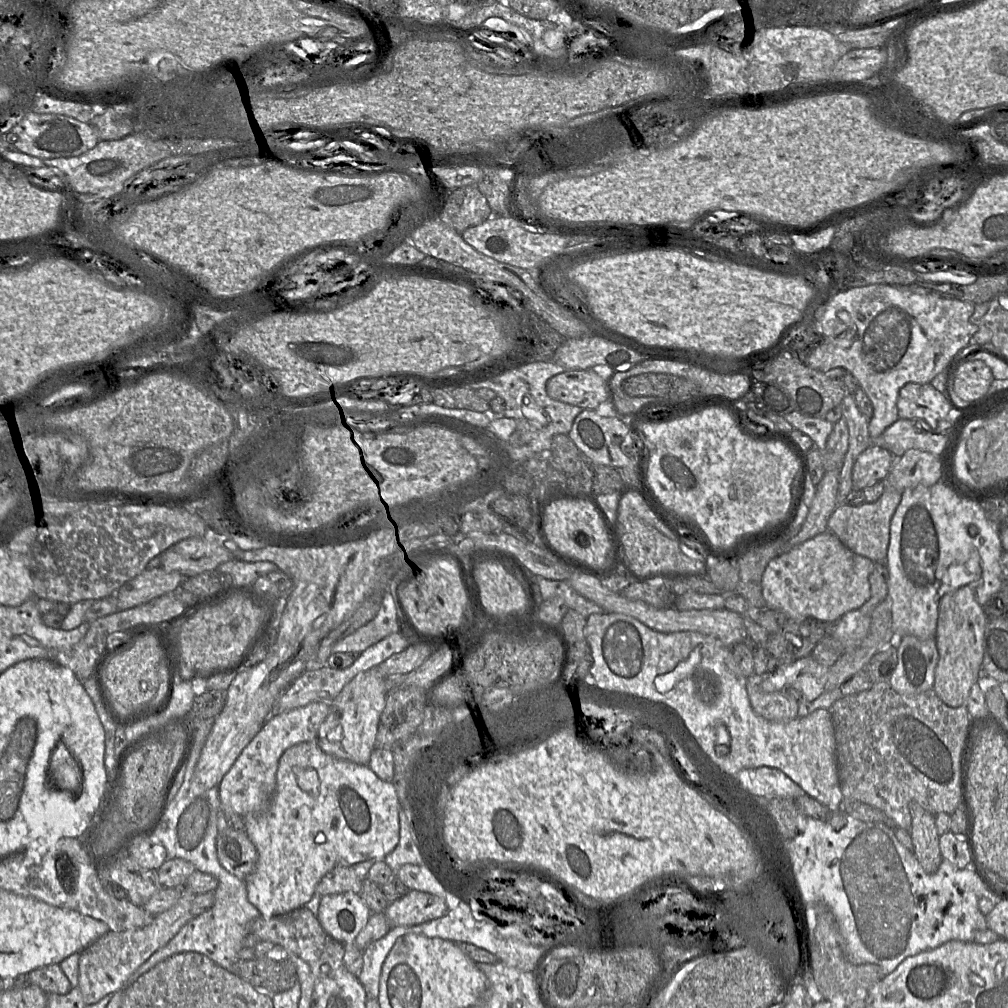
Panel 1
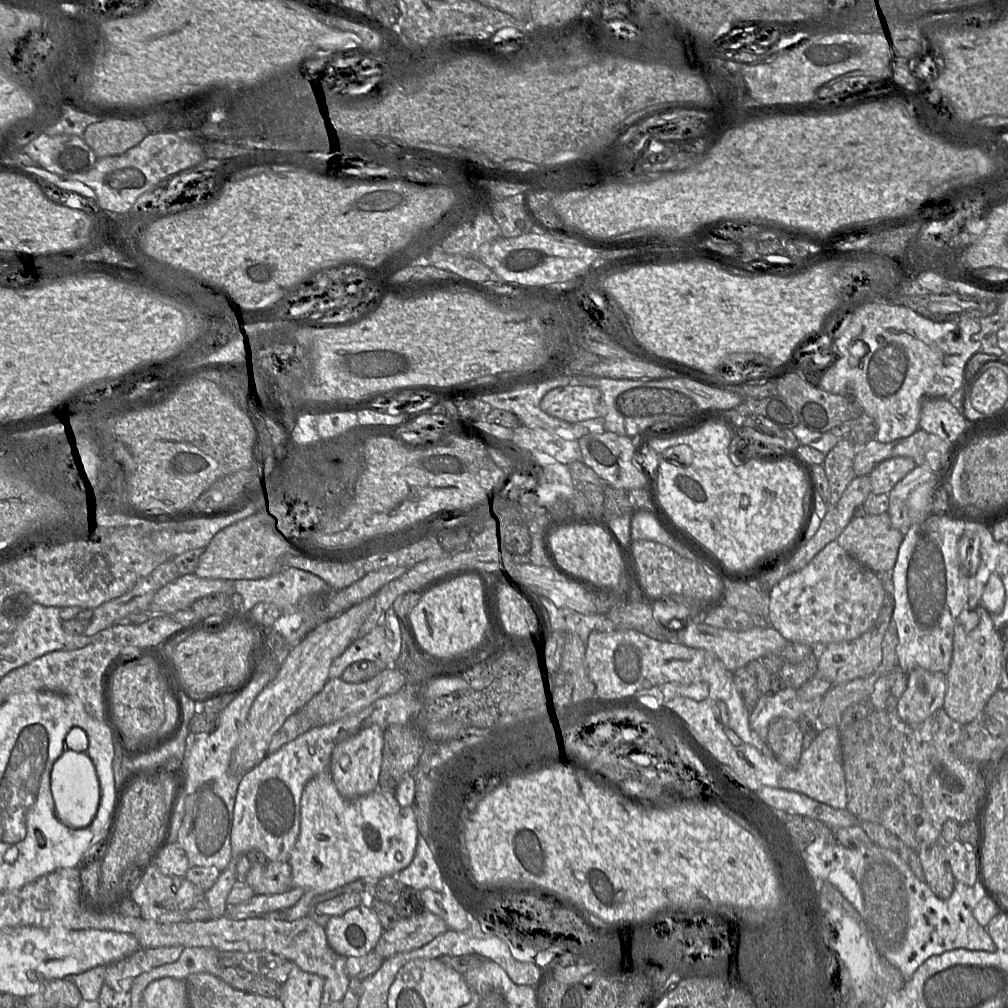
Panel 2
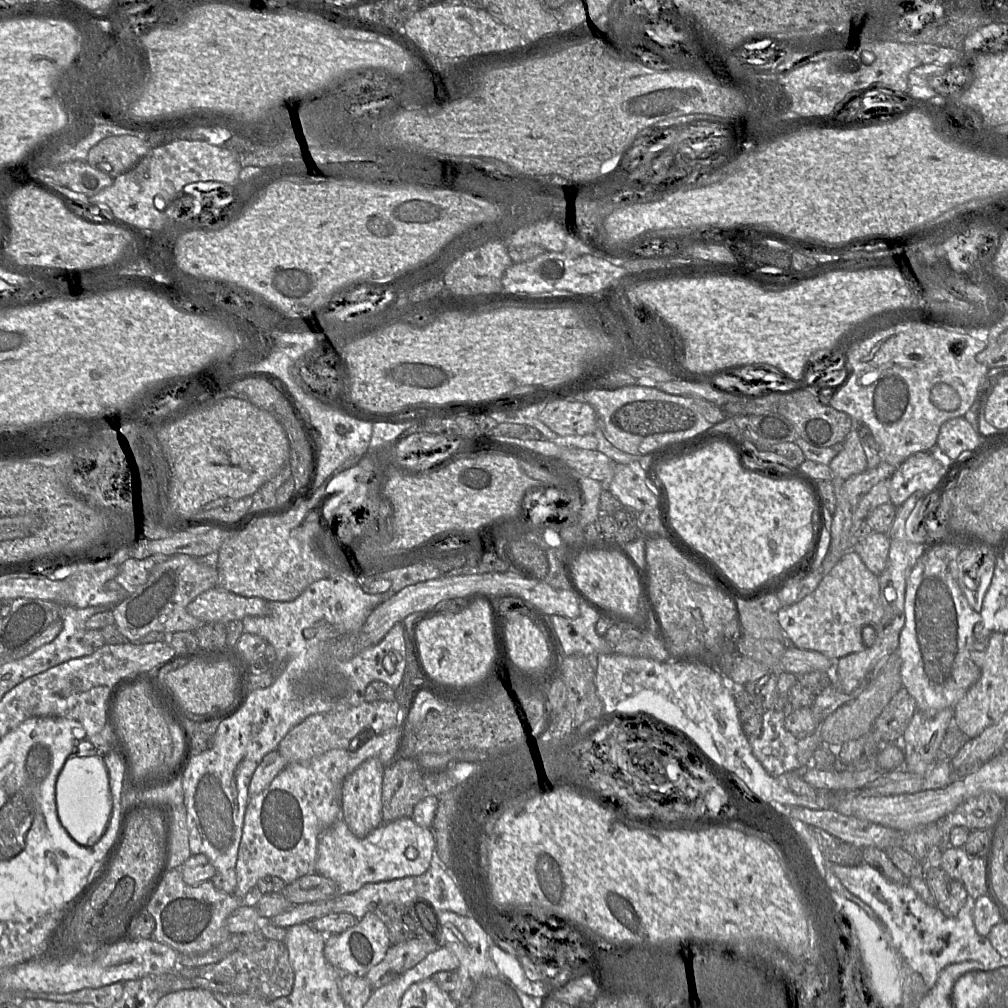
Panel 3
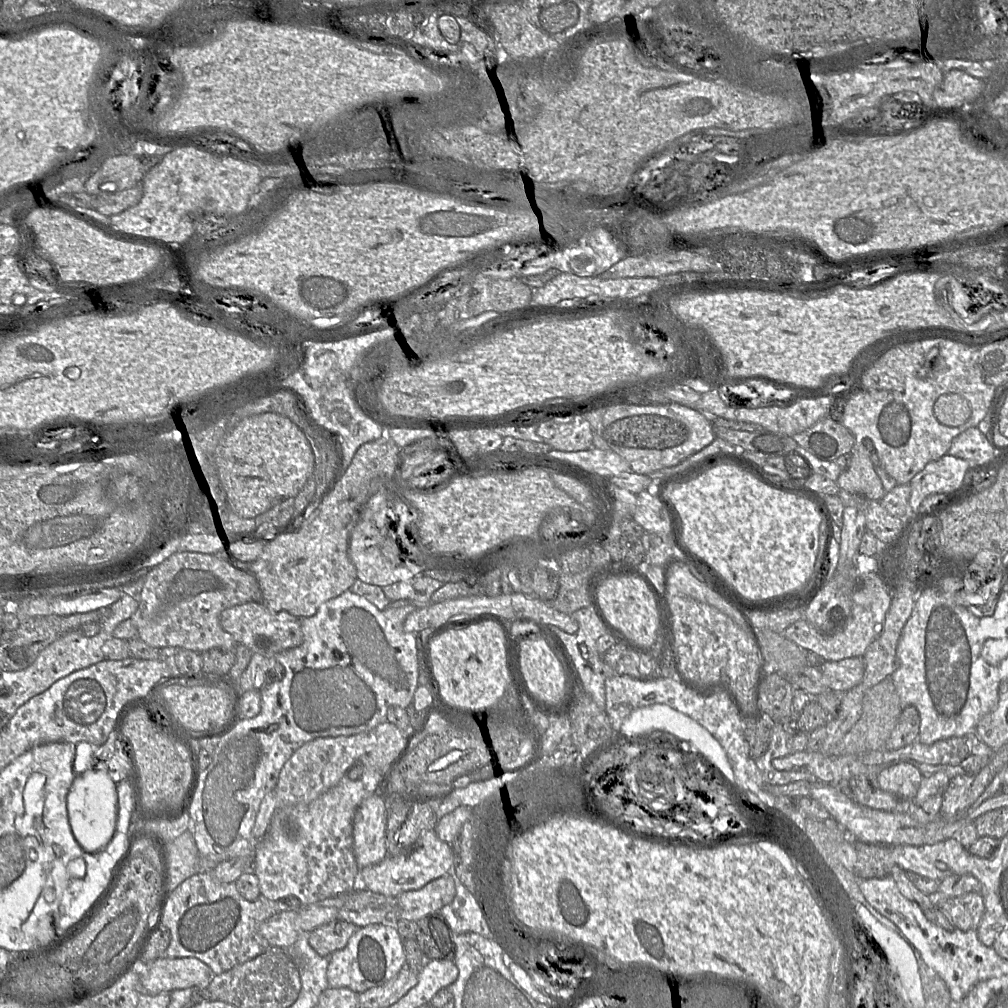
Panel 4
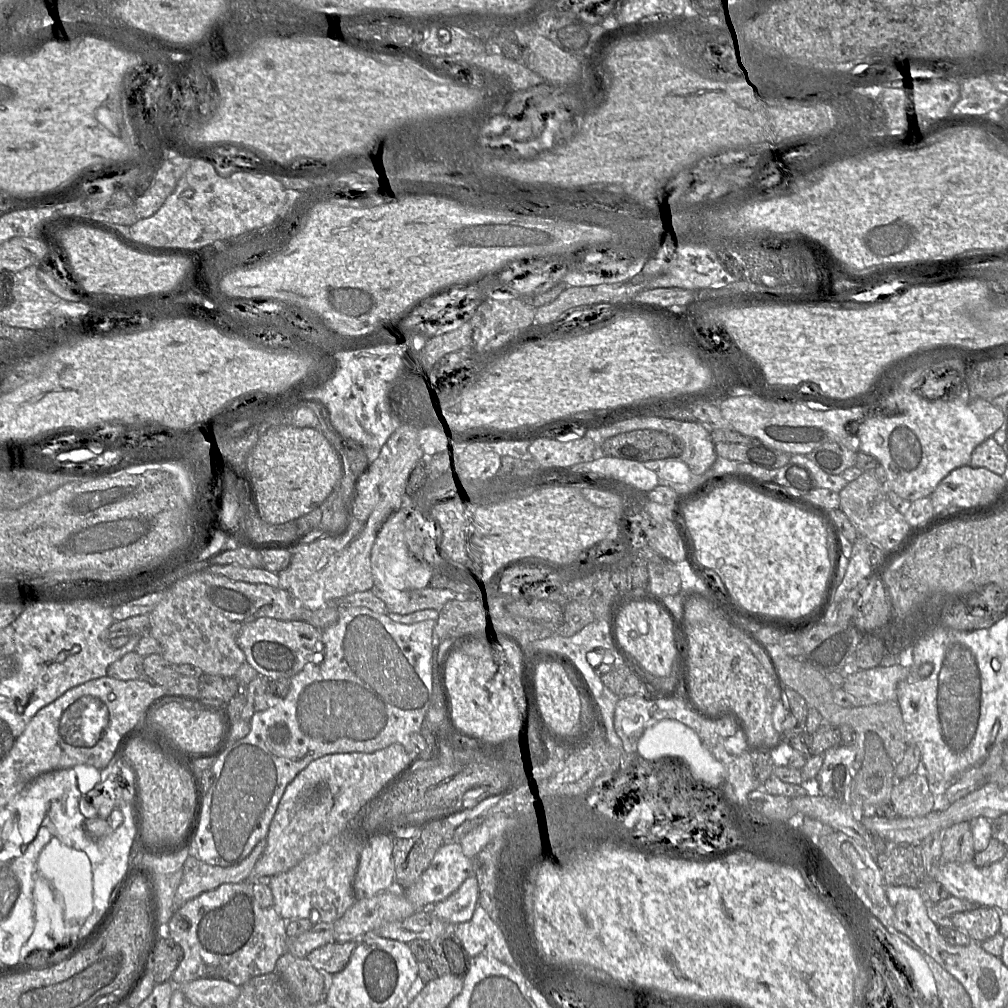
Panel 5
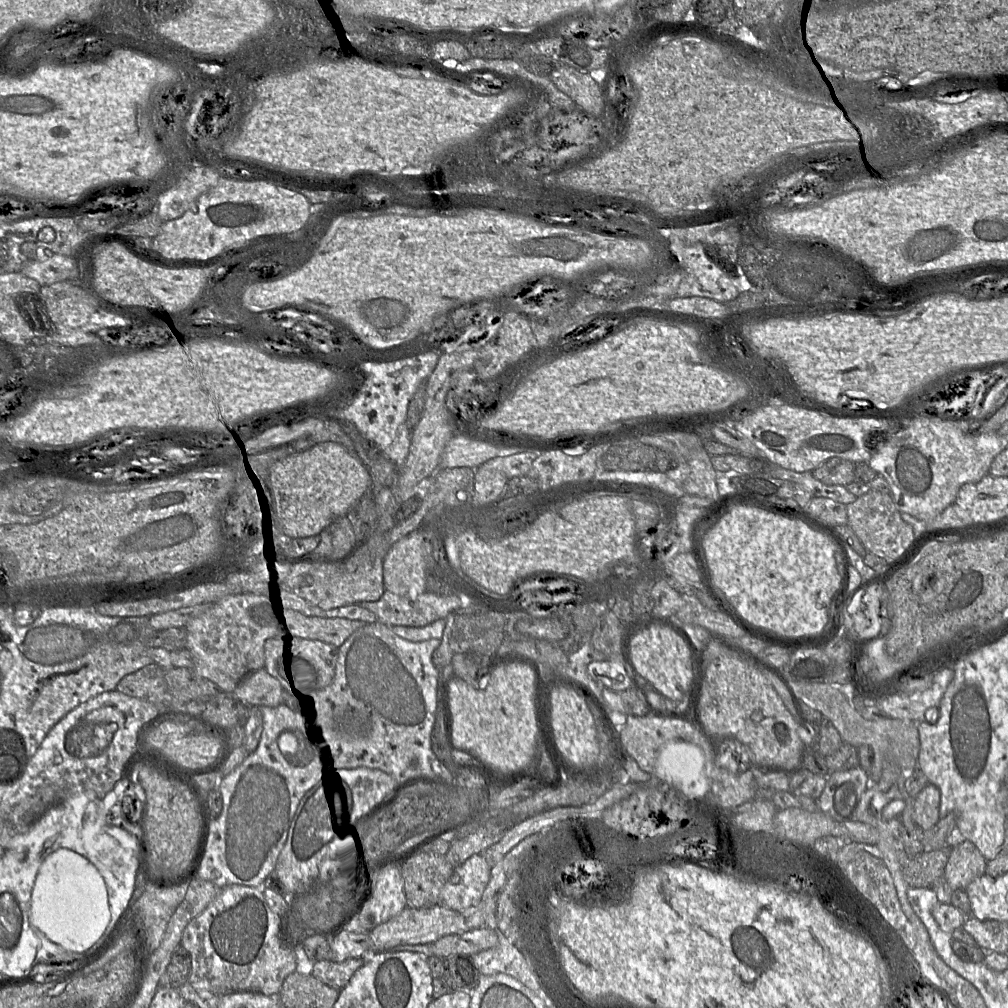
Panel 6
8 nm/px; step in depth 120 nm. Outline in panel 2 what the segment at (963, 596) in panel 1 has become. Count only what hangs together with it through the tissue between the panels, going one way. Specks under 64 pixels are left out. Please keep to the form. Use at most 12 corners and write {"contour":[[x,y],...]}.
{"contour":[[980,599],[955,622],[943,708],[976,719],[999,689],[1003,637]]}

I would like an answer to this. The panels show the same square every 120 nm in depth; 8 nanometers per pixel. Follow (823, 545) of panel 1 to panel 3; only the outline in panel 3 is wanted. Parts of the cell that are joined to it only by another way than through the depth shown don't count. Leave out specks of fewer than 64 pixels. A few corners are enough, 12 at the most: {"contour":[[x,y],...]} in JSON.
{"contour":[[847,551],[781,607],[790,645],[836,661],[883,617],[878,576]]}

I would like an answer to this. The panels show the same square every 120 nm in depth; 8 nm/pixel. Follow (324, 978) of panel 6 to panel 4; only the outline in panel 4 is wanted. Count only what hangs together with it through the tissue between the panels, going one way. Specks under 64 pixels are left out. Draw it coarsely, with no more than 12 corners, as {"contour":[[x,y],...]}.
{"contour":[[336,919],[309,932],[308,941],[329,958],[357,929]]}

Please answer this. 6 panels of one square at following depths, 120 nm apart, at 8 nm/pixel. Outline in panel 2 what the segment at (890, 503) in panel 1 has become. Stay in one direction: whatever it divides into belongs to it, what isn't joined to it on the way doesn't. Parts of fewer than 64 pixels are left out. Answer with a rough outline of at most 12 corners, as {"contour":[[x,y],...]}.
{"contour":[[890,514],[854,516],[836,541],[874,573],[893,569],[903,536]]}

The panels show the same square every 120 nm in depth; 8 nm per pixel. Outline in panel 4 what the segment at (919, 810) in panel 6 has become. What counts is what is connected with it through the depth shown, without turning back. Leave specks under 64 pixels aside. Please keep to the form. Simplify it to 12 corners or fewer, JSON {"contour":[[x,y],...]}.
{"contour":[[899,762],[879,770],[880,788],[907,803],[923,774]]}

